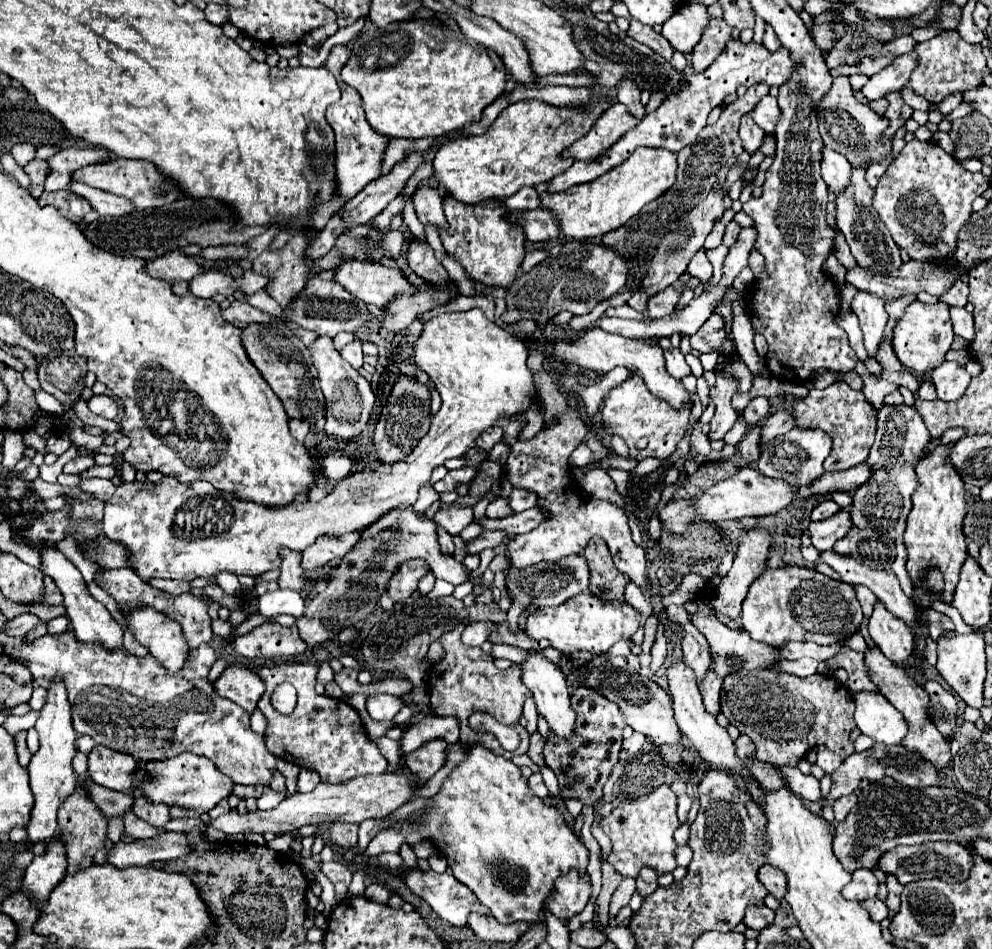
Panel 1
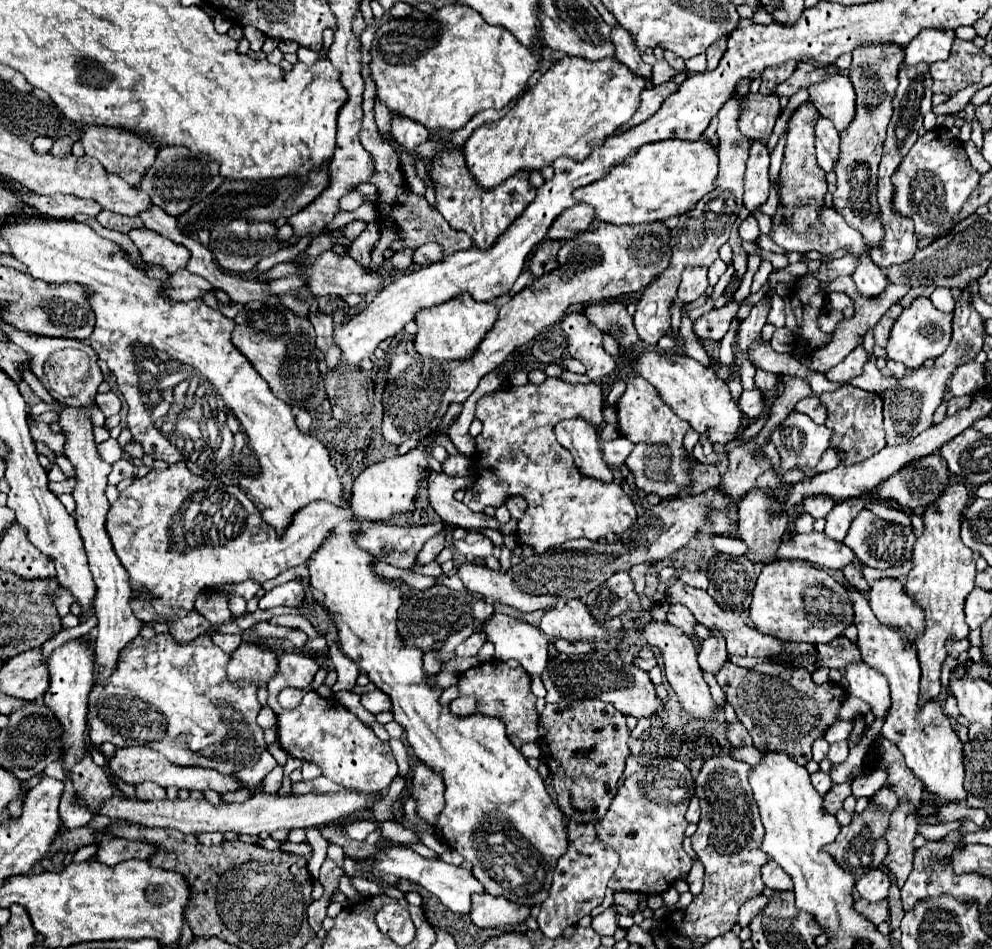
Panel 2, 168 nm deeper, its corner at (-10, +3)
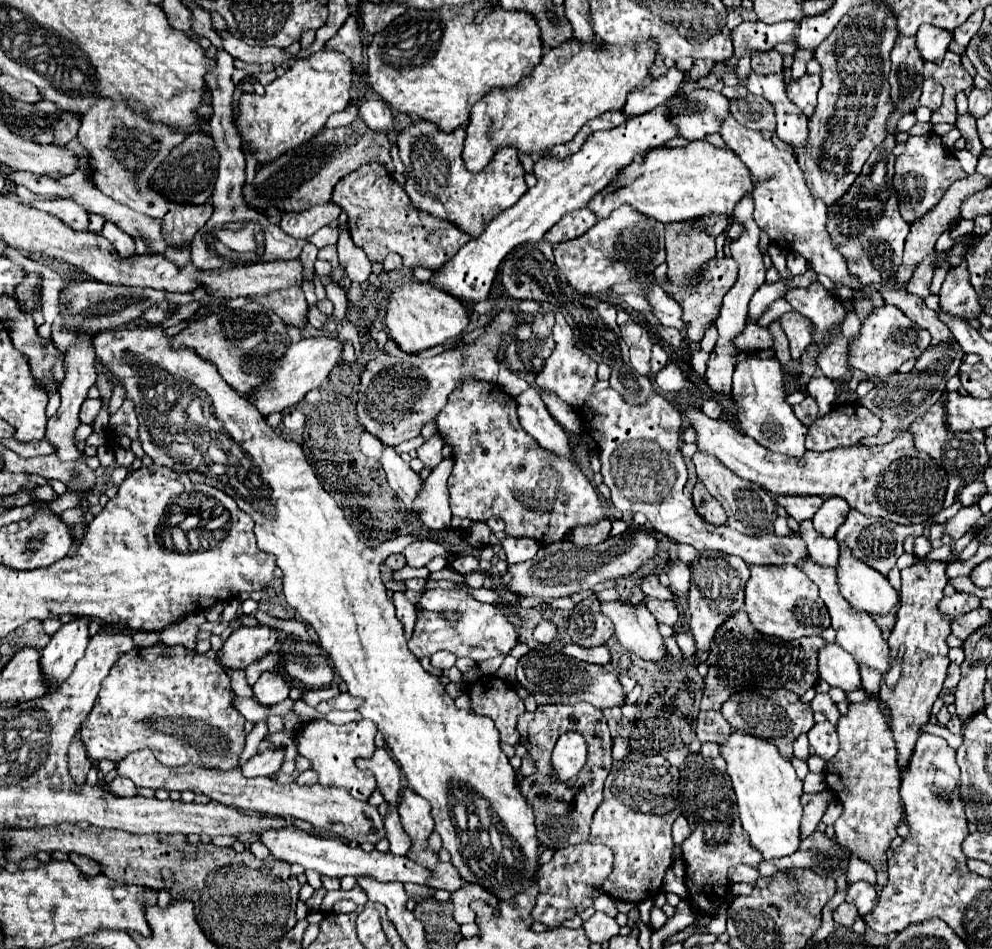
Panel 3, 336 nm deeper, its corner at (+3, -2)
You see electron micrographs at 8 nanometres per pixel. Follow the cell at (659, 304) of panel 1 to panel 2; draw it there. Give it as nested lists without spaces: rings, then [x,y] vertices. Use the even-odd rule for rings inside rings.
[[[687,266],[683,270],[683,280],[679,284],[679,292],[677,292],[677,298],[683,302],[683,304],[689,304],[693,300],[697,300],[705,288],[709,286],[709,280],[707,280],[707,266]]]

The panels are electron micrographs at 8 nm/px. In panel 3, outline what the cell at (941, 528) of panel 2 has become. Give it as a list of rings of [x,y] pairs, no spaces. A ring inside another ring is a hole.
[[[916,557],[914,565],[902,571],[902,589],[900,589],[900,609],[896,615],[896,625],[890,633],[890,647],[904,647],[904,665],[902,679],[898,687],[890,691],[882,683],[880,699],[892,711],[892,733],[898,749],[898,765],[906,765],[914,743],[920,735],[920,725],[928,723],[932,703],[938,699],[942,691],[942,683],[948,673],[948,635],[950,635],[950,619],[940,613],[938,603],[944,597],[944,587],[948,583],[946,563],[944,561],[926,561],[924,557]]]

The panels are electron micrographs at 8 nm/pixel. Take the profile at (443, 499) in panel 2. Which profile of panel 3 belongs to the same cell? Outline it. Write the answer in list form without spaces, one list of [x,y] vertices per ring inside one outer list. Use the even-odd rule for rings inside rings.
[[[386,447],[382,453],[382,465],[388,475],[390,487],[396,491],[396,495],[404,501],[408,509],[412,509],[414,499],[420,495],[424,487],[424,479],[420,473],[416,473],[392,447]]]

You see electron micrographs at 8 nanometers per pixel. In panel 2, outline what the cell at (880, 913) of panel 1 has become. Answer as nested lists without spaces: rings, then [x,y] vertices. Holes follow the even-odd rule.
[[[859,898],[859,900],[853,902],[853,906],[855,906],[855,910],[857,910],[859,914],[863,914],[863,916],[865,916],[867,920],[871,920],[875,926],[879,926],[879,924],[881,924],[883,920],[887,920],[887,916],[889,916],[887,900],[881,900],[881,902],[871,904],[871,902]]]

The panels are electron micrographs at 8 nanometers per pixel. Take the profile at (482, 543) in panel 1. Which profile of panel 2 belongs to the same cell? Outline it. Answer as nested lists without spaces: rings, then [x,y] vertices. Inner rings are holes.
[[[469,532],[463,540],[453,542],[453,548],[463,554],[463,556],[479,556],[479,558],[489,558],[493,554],[493,544],[487,536],[479,532]]]

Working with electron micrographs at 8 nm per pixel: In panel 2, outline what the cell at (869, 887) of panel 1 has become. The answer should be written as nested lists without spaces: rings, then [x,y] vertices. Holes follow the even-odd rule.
[[[869,870],[857,884],[855,888],[859,890],[861,898],[869,900],[869,902],[879,902],[879,900],[885,900],[887,894],[889,894],[889,876],[885,870]]]

